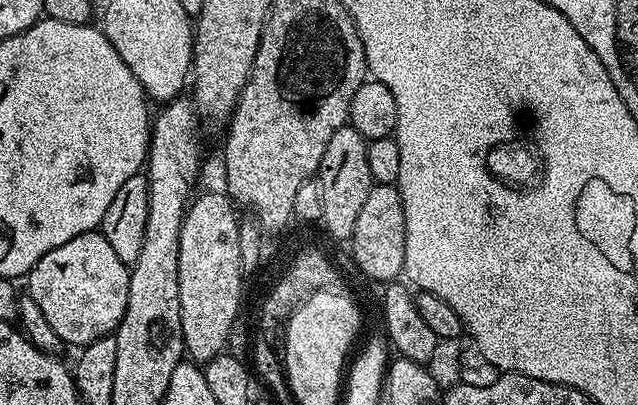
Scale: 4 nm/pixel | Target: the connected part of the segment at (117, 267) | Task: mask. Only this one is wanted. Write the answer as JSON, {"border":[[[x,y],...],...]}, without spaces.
{"border":[[[93,232],[74,236],[74,240],[66,240],[66,244],[46,252],[27,274],[27,282],[27,297],[32,298],[38,308],[42,308],[46,324],[50,324],[50,328],[54,328],[54,332],[58,332],[60,339],[69,347],[79,348],[99,338],[115,335],[126,312],[126,300],[130,296],[130,267],[118,260],[114,248],[110,248],[110,240],[106,240],[99,232]]]}

